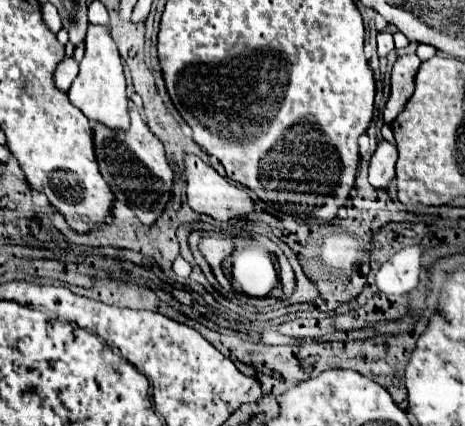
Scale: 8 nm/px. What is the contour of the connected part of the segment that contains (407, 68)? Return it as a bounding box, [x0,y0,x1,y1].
[382,54,420,124]

